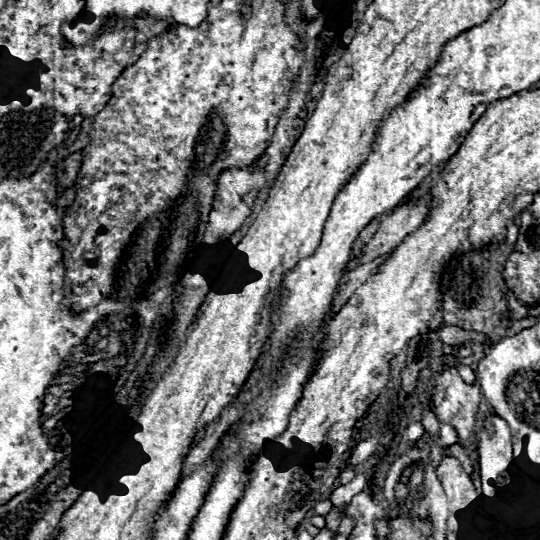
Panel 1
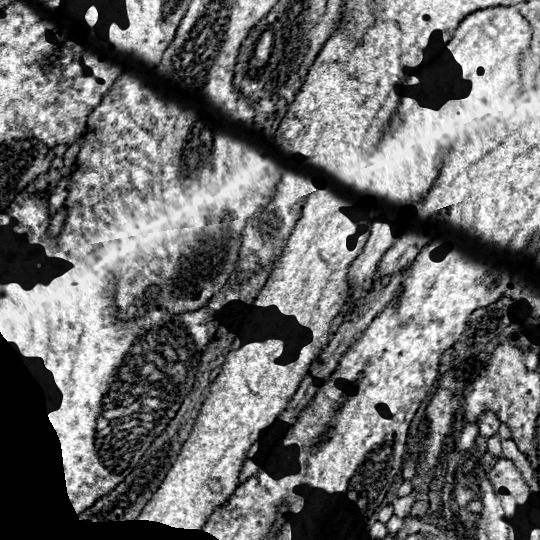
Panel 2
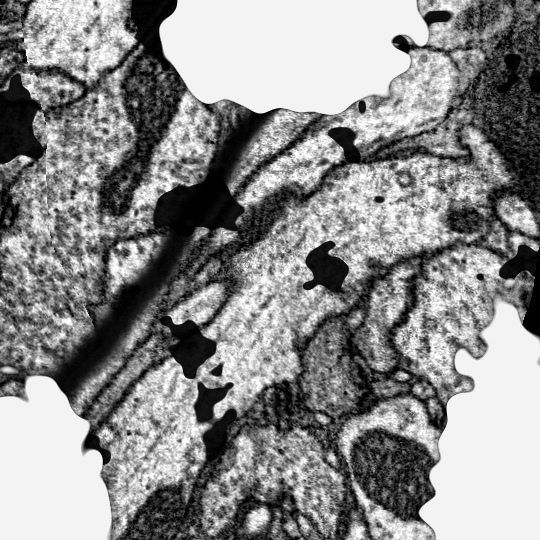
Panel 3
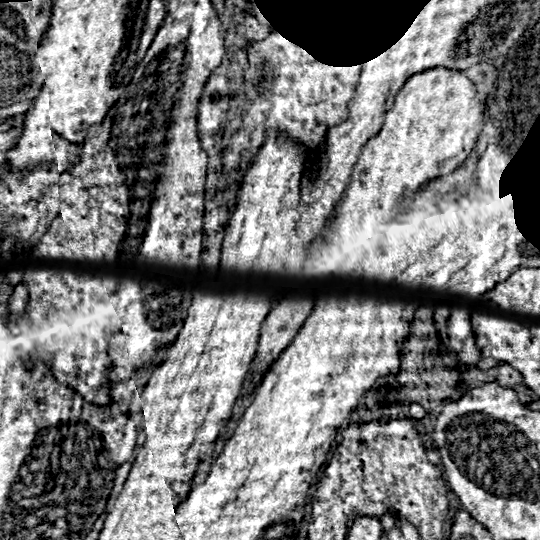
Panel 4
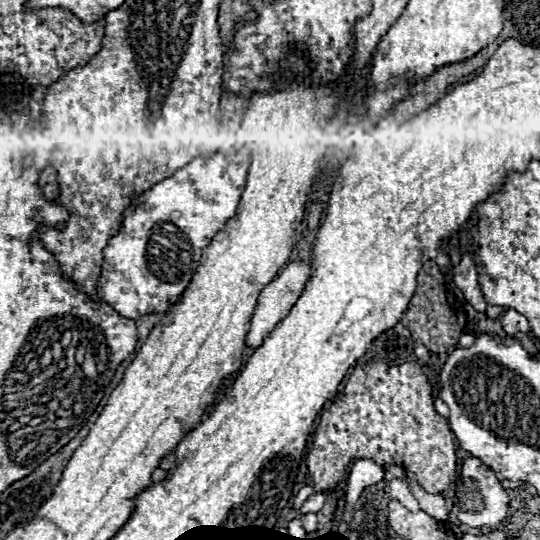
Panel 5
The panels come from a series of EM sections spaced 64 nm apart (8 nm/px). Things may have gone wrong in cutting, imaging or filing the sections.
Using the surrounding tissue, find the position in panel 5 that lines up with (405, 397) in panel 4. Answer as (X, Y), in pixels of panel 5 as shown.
(411, 344)

